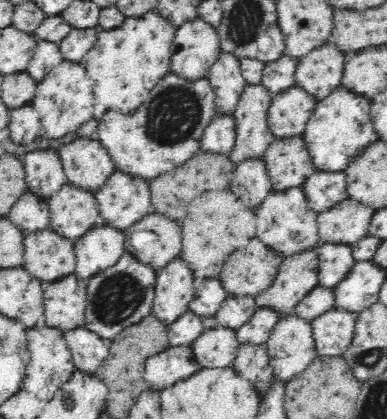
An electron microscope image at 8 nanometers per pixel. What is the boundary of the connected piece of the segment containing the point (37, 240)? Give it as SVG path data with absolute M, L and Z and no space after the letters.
M48 228L23 240L23 266L30 276L43 283L57 283L75 274L73 241Z

